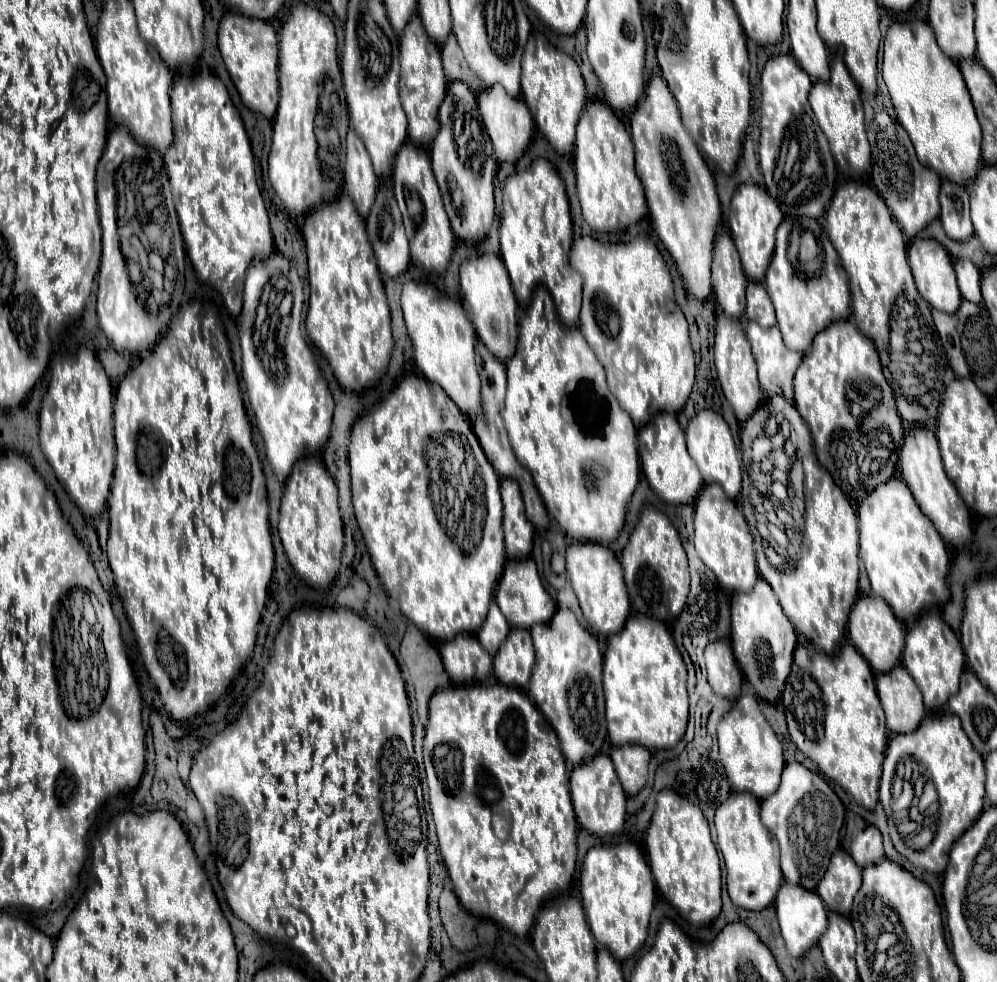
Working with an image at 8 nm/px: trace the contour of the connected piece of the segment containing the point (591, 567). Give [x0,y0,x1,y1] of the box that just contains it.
[567,543,629,635]

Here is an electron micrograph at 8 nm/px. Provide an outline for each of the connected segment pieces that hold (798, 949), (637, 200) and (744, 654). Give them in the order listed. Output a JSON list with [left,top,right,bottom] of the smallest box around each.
[[775,881,827,957],[573,101,647,233],[731,577,797,703]]

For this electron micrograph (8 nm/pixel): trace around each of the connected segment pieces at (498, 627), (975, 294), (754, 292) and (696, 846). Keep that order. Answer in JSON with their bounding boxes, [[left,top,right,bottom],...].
[[477,601,509,655],[953,259,981,303],[745,281,775,329],[645,789,721,927]]

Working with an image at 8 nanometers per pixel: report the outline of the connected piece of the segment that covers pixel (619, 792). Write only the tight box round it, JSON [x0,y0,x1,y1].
[571,753,627,835]

